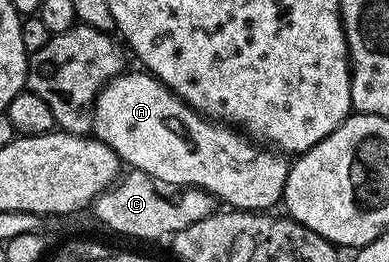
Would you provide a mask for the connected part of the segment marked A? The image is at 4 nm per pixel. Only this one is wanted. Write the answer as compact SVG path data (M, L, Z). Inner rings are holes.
M125 72L110 79L100 89L100 94L96 97L96 110L92 113L95 137L107 144L120 157L125 167L146 172L165 187L205 190L233 210L268 212L273 209L275 202L277 205L283 199L290 165L283 153L272 148L261 148L239 129L204 117L193 106L187 106L155 76L147 72L139 73Z

